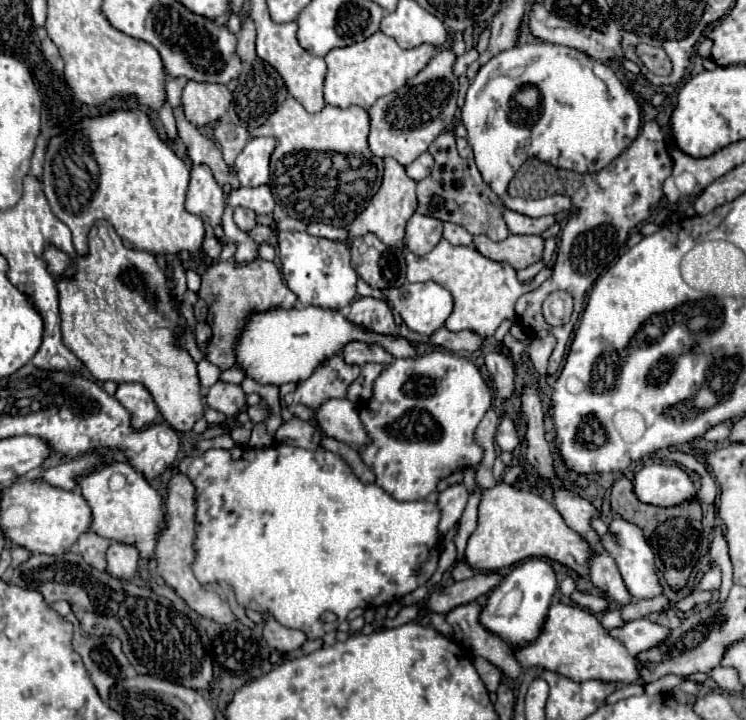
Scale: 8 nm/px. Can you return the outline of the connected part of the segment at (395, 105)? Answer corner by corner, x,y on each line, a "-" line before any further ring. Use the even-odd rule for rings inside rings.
451,48
437,50
437,54
429,60
429,64
413,76
403,88
393,94
379,98
369,108
371,132
369,132
369,148
375,156
385,158
391,156
399,164
411,164
419,154
423,154
429,144
455,122
457,112
457,90
459,82
453,74
453,64
457,56

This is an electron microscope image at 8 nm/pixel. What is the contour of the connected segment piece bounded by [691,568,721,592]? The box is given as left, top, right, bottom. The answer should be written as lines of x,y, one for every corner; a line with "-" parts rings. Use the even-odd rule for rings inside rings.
711,568
709,572
705,572
703,580
699,584
695,584
691,588
691,592
699,592
699,590
719,590
719,584
721,584
721,572
717,568

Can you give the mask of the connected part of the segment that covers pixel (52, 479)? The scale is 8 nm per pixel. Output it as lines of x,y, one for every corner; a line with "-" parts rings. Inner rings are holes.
85,454
83,458
79,460
71,460
71,462
65,462
65,464
59,464
55,468
49,468
41,474
41,478
51,484
51,486
57,486
57,488
65,488
65,490
77,490
73,478
79,476
79,474
85,474
89,468
95,468
97,464
105,464
107,460
105,458
99,458
95,454

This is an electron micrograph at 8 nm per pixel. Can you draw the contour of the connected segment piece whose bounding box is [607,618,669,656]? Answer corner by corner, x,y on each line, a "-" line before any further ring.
649,618
633,620
623,624
621,628
611,628
607,632
615,640
619,640
631,656
637,656
639,652
661,644
669,636
669,628
663,628
657,622
651,622

